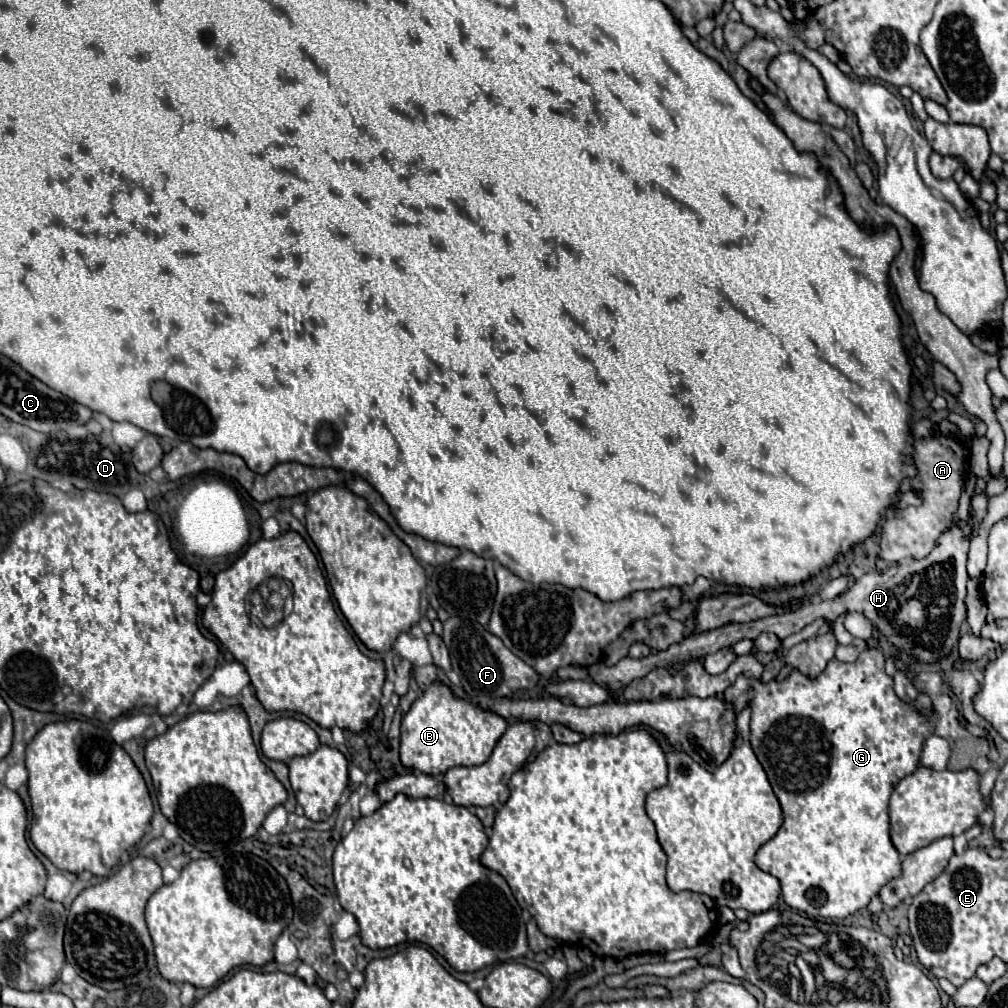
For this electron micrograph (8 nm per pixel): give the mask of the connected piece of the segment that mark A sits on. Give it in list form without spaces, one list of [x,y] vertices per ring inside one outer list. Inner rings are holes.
[[[930,436],[916,440],[916,466],[920,470],[918,478],[904,480],[902,488],[918,488],[924,502],[918,508],[908,506],[906,510],[900,510],[896,516],[886,518],[880,540],[882,558],[886,562],[902,562],[906,556],[928,556],[932,544],[936,542],[936,536],[940,536],[944,528],[954,526],[958,522],[958,498],[962,496],[964,476],[968,468],[968,454],[960,448],[960,442],[948,436]]]

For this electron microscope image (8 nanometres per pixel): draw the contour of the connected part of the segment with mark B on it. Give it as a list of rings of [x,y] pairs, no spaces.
[[[434,682],[426,692],[410,706],[400,726],[400,760],[406,768],[418,770],[428,776],[442,776],[454,766],[484,764],[508,722],[502,716],[484,712],[482,708],[454,698],[450,688],[442,682]]]

